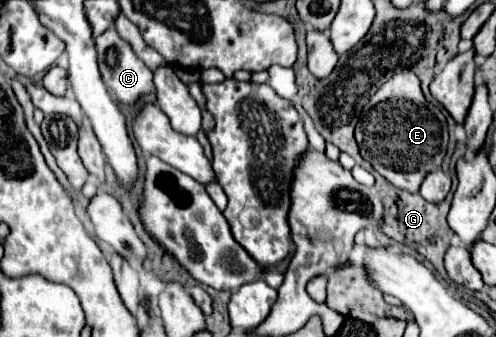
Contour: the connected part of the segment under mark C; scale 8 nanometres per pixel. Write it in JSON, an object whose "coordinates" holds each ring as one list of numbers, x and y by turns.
{"coordinates":[[113,25,103,35,99,35,95,39,95,45,97,45,97,53,99,53,99,71,101,71,101,77,103,77,105,85,107,85,107,89,115,95,115,99,119,103,133,105,143,95,153,93,153,79,151,79,153,75,151,75,151,69,135,55,135,51,131,49,131,45,125,39,119,37,119,33,115,31]]}

